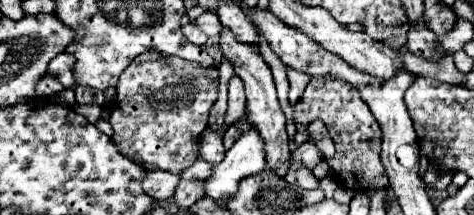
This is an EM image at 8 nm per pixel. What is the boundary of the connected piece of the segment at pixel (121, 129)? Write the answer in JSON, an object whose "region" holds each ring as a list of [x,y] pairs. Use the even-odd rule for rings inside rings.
{"region":[[[155,51],[139,55],[121,73],[117,83],[117,103],[113,115],[113,141],[131,161],[143,165],[145,171],[171,171],[181,175],[199,155],[199,137],[207,127],[211,105],[219,93],[217,67],[203,69],[195,61],[181,57],[165,57]]]}

